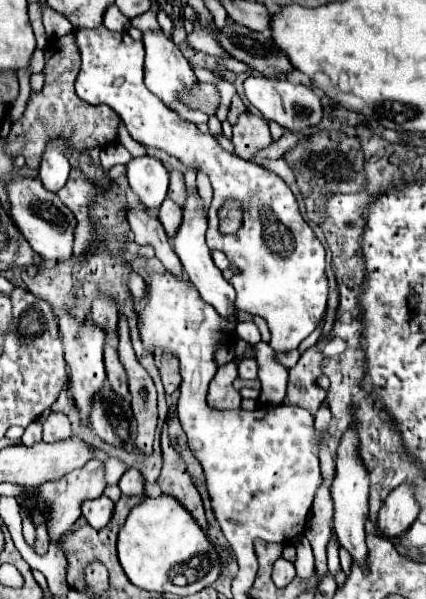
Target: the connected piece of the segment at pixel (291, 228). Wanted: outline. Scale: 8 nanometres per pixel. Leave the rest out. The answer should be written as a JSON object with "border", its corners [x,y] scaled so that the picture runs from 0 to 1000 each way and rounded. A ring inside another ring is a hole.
{"border":[[[237,42],[228,48],[181,48],[181,75],[195,105],[176,149],[195,169],[214,175],[256,175],[284,195],[317,235],[383,249],[434,279],[486,289],[500,312],[486,409],[523,419],[547,442],[547,449],[523,452],[523,462],[556,486],[556,516],[627,536],[636,553],[631,576],[646,586],[697,583],[758,533],[768,509],[768,459],[763,416],[707,362],[683,316],[655,292],[528,252],[505,229],[472,222],[453,205],[434,205],[434,199],[387,179],[336,139],[340,85],[331,68],[312,68],[293,52],[265,55]],[[538,329],[566,336],[575,366],[556,389],[519,392],[509,352]]]}

